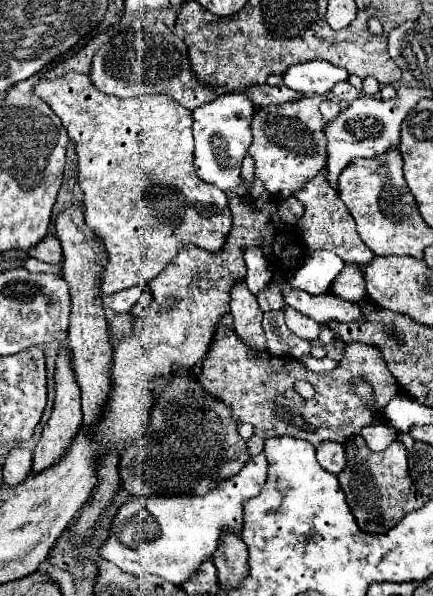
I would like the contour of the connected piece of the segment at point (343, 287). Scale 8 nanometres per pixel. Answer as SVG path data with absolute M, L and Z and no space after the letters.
M345 263L343 271L331 281L329 291L341 299L347 299L351 303L359 303L367 297L365 291L365 279L363 271L355 263Z

